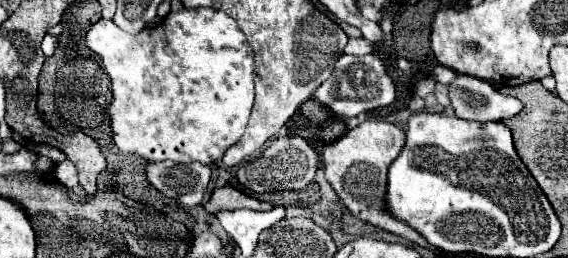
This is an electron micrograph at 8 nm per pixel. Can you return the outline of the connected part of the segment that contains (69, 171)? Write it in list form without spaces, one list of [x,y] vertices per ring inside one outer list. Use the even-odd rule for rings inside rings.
[[[69,160],[57,164],[57,168],[55,168],[55,178],[57,178],[59,184],[63,184],[65,188],[71,188],[71,190],[75,190],[77,184],[79,184],[79,182],[77,182],[77,168],[75,168]]]

